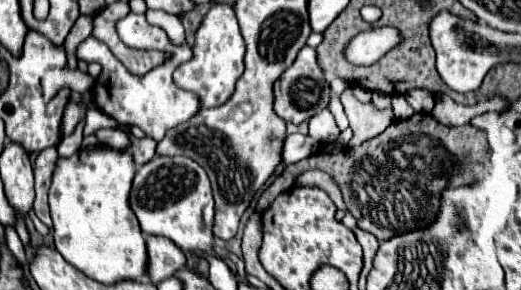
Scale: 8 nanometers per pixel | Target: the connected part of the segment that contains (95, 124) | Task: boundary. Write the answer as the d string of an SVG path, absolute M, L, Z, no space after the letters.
M88 90L88 92L84 94L84 100L88 102L88 114L86 114L86 126L84 126L84 134L86 134L86 136L88 136L88 134L94 134L94 132L100 130L100 128L120 128L120 130L124 130L124 132L130 132L128 126L120 126L116 120L108 118L108 116L102 116L102 112L96 110L96 108L90 104L90 98L92 98L92 90Z

